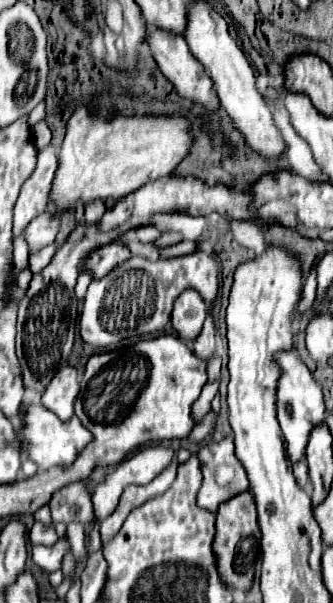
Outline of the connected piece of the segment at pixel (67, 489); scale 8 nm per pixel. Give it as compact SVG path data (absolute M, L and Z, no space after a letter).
M69 483L57 489L47 505L51 509L53 523L91 523L91 499L87 497L87 491L81 483Z

